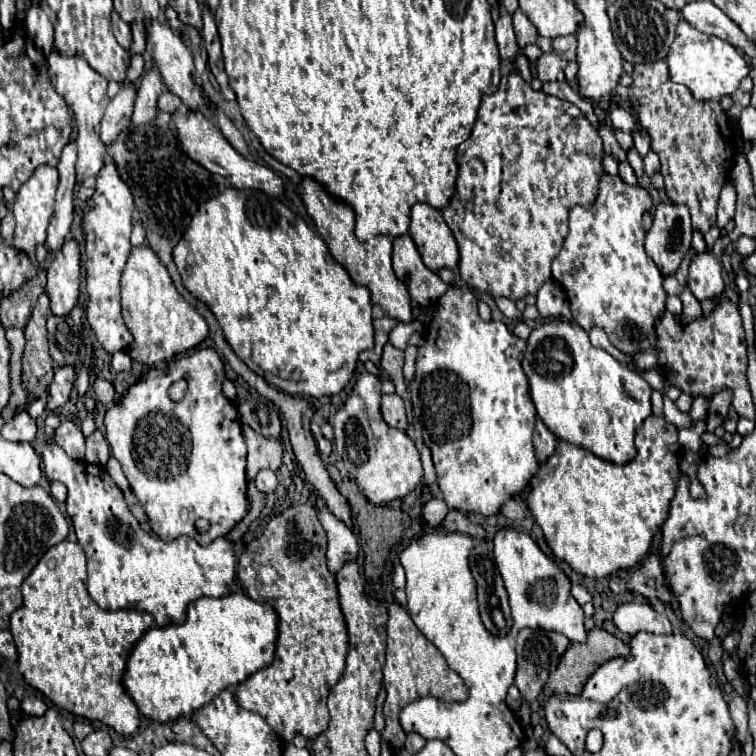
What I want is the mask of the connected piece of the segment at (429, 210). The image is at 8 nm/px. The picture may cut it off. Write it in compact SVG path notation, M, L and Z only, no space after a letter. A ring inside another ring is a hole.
M414 204L410 216L410 236L430 270L458 266L458 244L446 226L442 212L428 204Z

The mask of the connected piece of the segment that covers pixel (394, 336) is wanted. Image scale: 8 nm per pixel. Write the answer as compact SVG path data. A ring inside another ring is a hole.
M398 324L392 332L390 332L390 344L394 346L394 348L400 348L400 350L404 350L406 346L408 346L408 338L414 334L414 328L412 328L412 324Z

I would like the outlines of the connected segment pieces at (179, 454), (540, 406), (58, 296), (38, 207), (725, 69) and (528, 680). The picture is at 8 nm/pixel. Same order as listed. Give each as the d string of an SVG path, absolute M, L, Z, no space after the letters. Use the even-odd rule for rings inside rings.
M212 348L196 350L172 362L166 370L148 370L142 380L128 388L126 396L106 412L106 440L110 444L112 456L120 462L134 496L142 504L154 534L160 540L176 540L180 536L194 538L200 546L208 546L216 538L228 534L248 512L246 498L246 444L240 430L240 418L224 398L220 384L224 378L224 364ZM180 378L188 380L186 396L180 402L170 400L168 388ZM204 518L210 522L206 534L194 530L194 520Z
M548 322L532 330L522 368L530 382L538 418L560 440L588 448L614 464L636 456L636 428L652 414L650 386L602 348L594 348L588 334L570 322Z
M66 240L48 266L46 294L54 316L68 316L80 294L80 254L74 240Z
M38 166L36 172L32 174L32 178L28 182L24 182L22 188L16 194L16 202L12 206L12 212L14 212L14 218L16 218L16 230L14 230L12 246L18 252L24 252L30 260L34 260L34 256L36 256L36 246L44 244L44 240L46 240L46 230L48 230L48 224L50 224L50 216L52 216L56 186L58 186L56 168Z
M684 18L678 24L676 38L666 60L670 80L676 84L684 84L696 100L720 100L722 96L732 94L738 88L740 80L748 76L748 64L732 44L696 30Z
M524 628L516 640L518 672L514 684L526 702L534 702L542 692L550 672L558 666L570 640L560 632Z

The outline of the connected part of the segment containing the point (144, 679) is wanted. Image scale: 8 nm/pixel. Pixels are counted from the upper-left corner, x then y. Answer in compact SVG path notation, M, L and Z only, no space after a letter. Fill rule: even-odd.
M246 594L200 598L188 606L188 614L182 624L150 628L136 642L126 662L122 686L138 706L140 714L160 724L172 724L180 716L190 716L192 712L208 704L222 690L238 686L250 674L268 666L274 660L276 636L278 636L278 616L272 610L272 606L254 602Z

